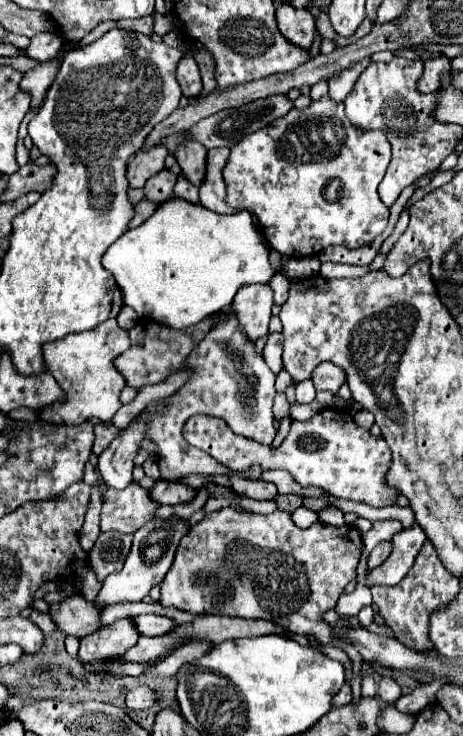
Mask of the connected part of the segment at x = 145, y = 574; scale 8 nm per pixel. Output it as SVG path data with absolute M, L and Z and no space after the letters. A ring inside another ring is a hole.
M155 519L147 525L143 525L135 535L133 535L133 549L129 551L127 559L125 559L125 565L119 573L113 573L109 575L105 581L103 581L103 587L95 599L97 607L109 607L109 605L115 605L115 603L135 603L135 601L143 601L151 587L159 585L165 577L165 573L169 571L171 563L173 563L173 557L175 557L175 551L177 551L177 545L181 541L181 537L187 533L189 525L185 521L171 521L171 519Z

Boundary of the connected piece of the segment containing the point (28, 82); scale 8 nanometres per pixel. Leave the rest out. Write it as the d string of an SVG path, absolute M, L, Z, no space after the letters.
M57 55L51 61L41 63L37 69L27 71L25 77L21 79L21 89L29 91L29 95L31 95L31 107L39 107L43 103L45 93L59 71L59 59L61 59L61 55Z

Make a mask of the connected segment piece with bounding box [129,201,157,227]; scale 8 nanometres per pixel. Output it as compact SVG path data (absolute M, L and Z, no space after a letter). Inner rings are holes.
M141 201L137 207L135 207L135 219L131 219L131 227L137 227L137 225L141 225L143 221L147 221L151 215L153 215L153 211L157 209L157 205L153 205L151 201Z

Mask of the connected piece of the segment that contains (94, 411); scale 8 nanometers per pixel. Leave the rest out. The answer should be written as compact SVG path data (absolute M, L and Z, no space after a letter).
M107 319L95 329L69 333L57 341L49 341L43 345L43 357L47 363L47 371L57 379L61 389L65 391L65 403L55 403L51 409L39 413L47 423L57 425L81 425L83 421L97 417L103 423L111 421L119 411L119 393L125 387L125 379L113 365L113 359L129 349L129 335L125 329L117 325L115 319Z

